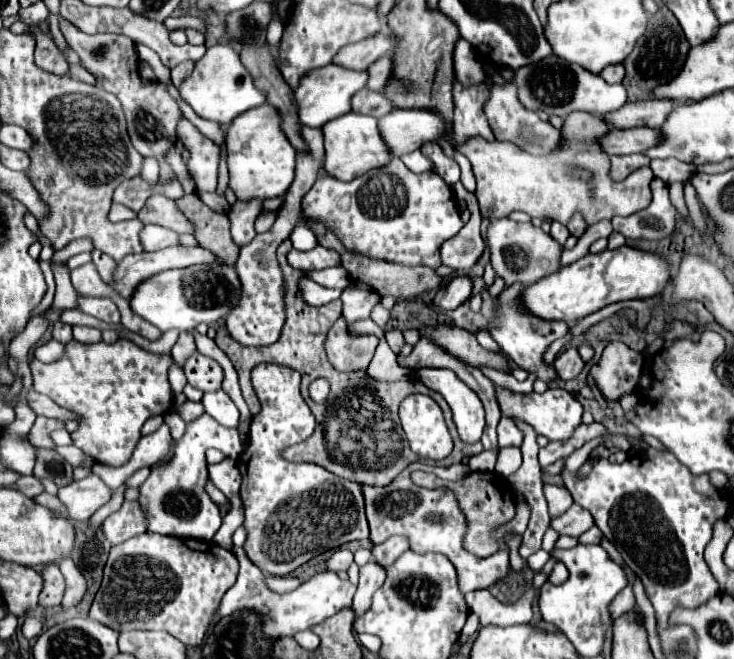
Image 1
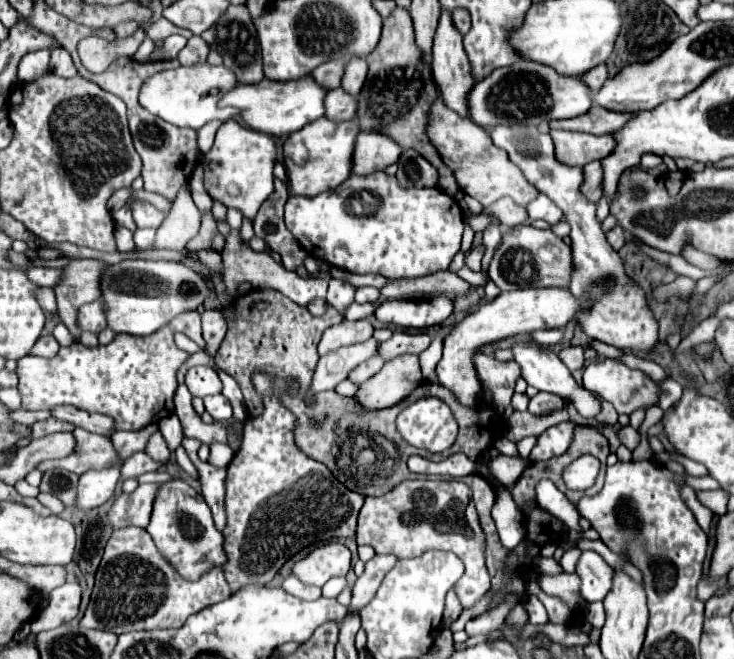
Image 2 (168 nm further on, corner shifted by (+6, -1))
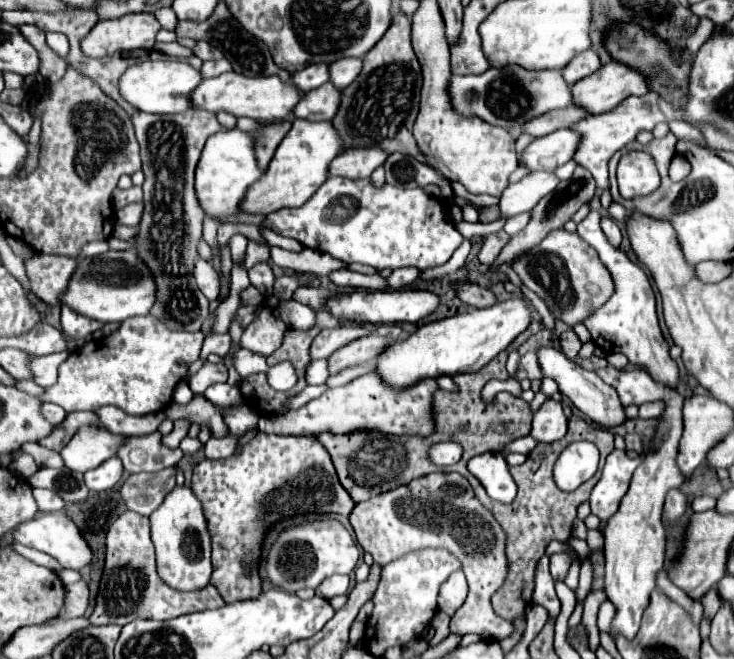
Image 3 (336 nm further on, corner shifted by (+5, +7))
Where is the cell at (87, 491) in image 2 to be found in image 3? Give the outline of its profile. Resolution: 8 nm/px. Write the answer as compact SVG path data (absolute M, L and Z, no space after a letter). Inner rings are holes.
M111 457L111 461L105 461L97 469L85 473L85 485L91 491L109 491L115 487L121 475L123 475L123 463L119 461L119 457Z

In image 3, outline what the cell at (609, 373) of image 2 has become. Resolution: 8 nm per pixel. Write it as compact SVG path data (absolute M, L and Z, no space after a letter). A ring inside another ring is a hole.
M611 365L599 367L595 371L607 385L611 385L621 403L626 407L641 405L653 400L661 400L667 403L667 409L661 417L661 423L657 427L657 437L653 439L653 451L643 459L643 465L633 473L631 489L627 491L627 497L623 497L619 505L619 513L611 517L605 529L605 595L615 605L615 617L611 621L611 635L623 635L625 639L633 639L639 631L641 617L649 605L649 595L655 589L655 575L663 569L665 559L665 529L661 523L661 509L663 509L663 497L667 495L667 489L681 487L685 477L679 473L675 465L675 453L683 431L681 421L681 407L683 397L669 387L663 387L661 383L653 381L651 375L645 369L615 369Z

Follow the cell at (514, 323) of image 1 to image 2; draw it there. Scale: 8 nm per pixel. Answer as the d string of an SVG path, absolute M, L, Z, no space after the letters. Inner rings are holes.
M520 343L520 345L514 345L512 347L512 353L514 353L514 361L522 367L522 377L526 379L528 385L536 387L538 391L548 391L548 393L556 393L560 395L564 401L570 401L576 411L584 417L584 419L592 419L600 413L602 405L600 405L600 399L598 395L590 393L588 389L584 389L582 385L576 383L576 379L572 377L570 369L560 361L560 357L548 349L548 347L538 347L536 343Z

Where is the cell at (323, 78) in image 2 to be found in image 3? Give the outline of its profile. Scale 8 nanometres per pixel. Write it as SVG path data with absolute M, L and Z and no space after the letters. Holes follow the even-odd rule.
M327 63L307 65L307 69L293 73L291 79L295 81L295 85L299 85L299 89L303 89L303 93L307 93L329 81L329 65Z

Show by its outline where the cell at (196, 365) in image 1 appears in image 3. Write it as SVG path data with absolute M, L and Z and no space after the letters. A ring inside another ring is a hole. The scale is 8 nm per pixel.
M205 363L191 379L189 387L195 395L201 395L209 385L213 383L225 383L227 381L227 367L225 363Z

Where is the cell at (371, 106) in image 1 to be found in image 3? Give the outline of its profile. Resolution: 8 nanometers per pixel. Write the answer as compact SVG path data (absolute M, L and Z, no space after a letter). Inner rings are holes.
M321 85L319 89L313 89L305 93L303 101L295 107L295 117L303 117L309 121L331 121L341 105L341 91L333 85Z

